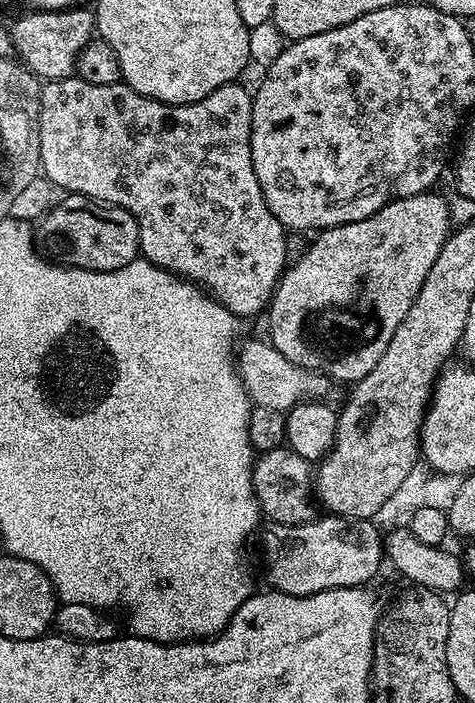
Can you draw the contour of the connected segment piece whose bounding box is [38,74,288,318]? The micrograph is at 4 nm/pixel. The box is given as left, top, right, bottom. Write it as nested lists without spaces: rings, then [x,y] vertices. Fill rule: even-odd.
[[[73,74],[61,80],[49,80],[40,85],[40,113],[38,114],[38,130],[40,131],[40,167],[43,175],[48,175],[52,184],[57,184],[68,194],[89,196],[102,204],[112,204],[115,208],[126,210],[138,222],[138,238],[140,239],[139,255],[159,268],[167,268],[177,276],[191,280],[193,284],[204,289],[216,303],[230,310],[237,318],[244,318],[251,312],[265,307],[280,279],[280,273],[286,266],[284,254],[288,248],[284,242],[286,229],[283,224],[270,214],[264,201],[258,176],[254,174],[253,162],[250,158],[250,134],[252,133],[252,97],[251,91],[243,88],[243,83],[233,82],[214,90],[214,94],[206,94],[193,104],[163,104],[154,98],[146,98],[133,88],[121,82],[110,86],[94,86]]]

